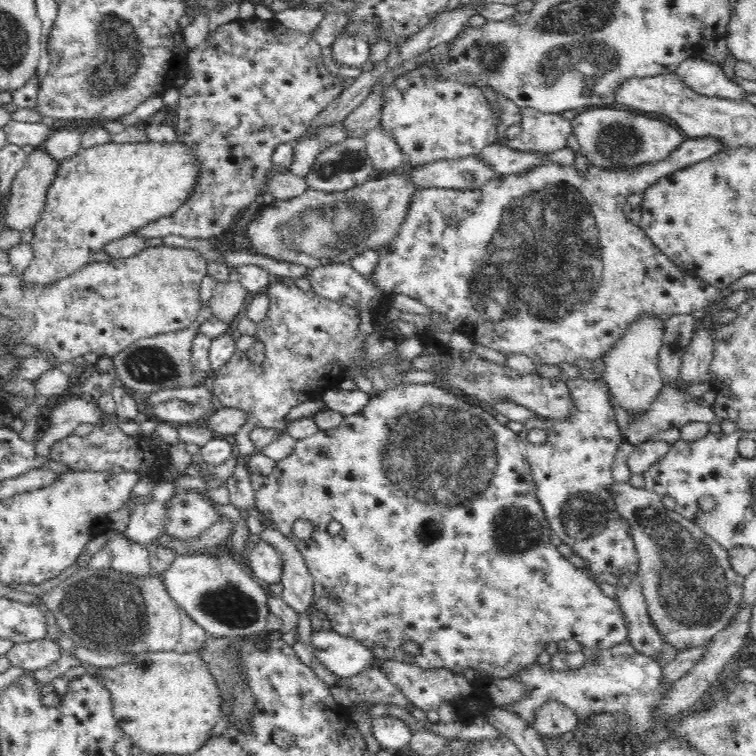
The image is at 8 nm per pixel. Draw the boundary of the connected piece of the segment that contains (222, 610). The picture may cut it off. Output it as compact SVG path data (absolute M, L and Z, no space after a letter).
M211 553L176 555L171 567L163 572L164 584L174 602L188 612L188 615L206 634L214 637L242 636L266 633L267 619L271 614L267 603L267 590L262 582L243 567L232 556L225 553L218 560Z

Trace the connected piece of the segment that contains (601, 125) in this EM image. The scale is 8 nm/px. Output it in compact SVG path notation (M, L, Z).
M586 108L585 112L572 118L571 124L580 145L579 152L592 166L612 172L636 170L636 166L662 162L685 142L674 126L616 108Z

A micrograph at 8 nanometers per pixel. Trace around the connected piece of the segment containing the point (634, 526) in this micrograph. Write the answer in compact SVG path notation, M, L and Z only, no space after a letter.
M615 481L608 493L634 543L651 625L667 647L683 651L706 645L741 609L745 577L736 573L727 550L702 527L664 507L661 494Z

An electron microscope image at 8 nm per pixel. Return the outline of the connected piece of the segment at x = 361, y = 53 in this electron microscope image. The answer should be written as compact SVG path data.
M358 34L336 36L332 42L332 59L342 67L361 68L370 58L370 42Z

